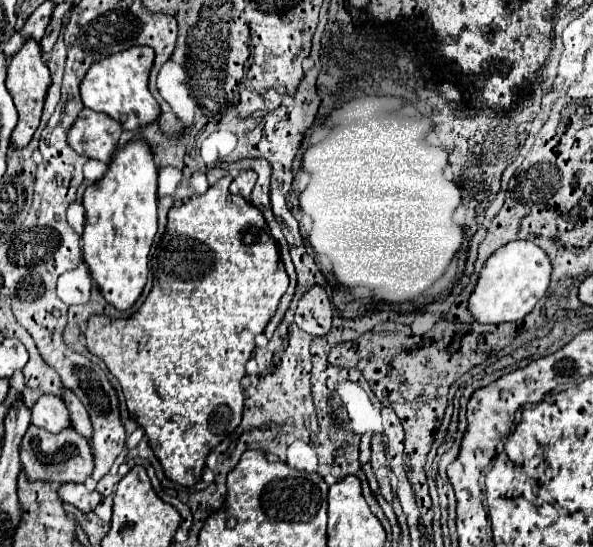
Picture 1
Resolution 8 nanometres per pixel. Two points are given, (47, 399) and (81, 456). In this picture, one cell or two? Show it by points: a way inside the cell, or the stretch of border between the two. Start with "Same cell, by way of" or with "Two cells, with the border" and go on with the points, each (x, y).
Two cells, with the border (32, 424), (35, 424), (37, 427), (43, 427), (43, 429), (46, 429), (51, 433), (61, 432), (64, 428), (71, 426)

